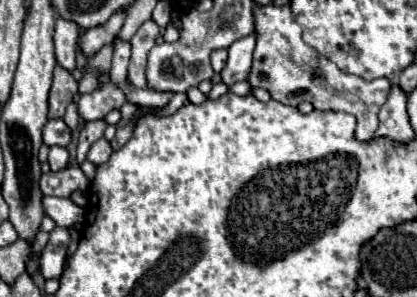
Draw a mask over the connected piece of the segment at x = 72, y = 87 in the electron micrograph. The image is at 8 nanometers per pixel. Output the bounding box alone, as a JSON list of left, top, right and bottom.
[48,64,78,118]

